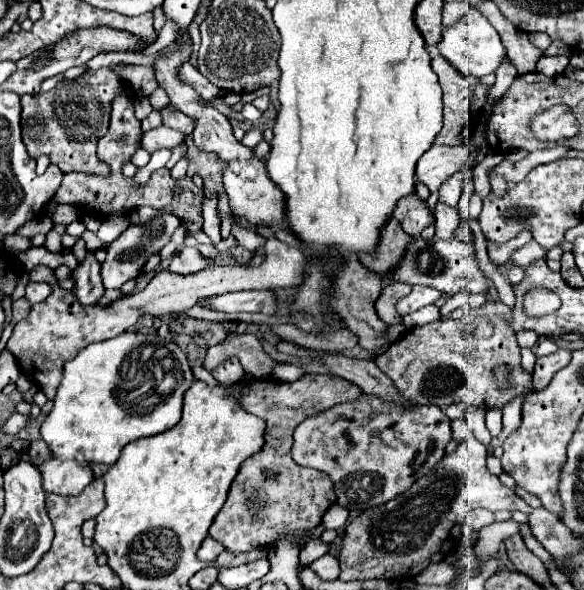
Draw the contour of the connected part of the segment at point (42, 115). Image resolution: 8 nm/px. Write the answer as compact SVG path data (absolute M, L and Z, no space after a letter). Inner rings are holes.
M112 69L86 71L74 81L62 81L56 89L40 95L24 95L22 105L22 141L32 159L48 155L50 163L62 173L82 171L90 175L108 173L96 157L96 143L108 131L112 103L122 89L120 77Z

